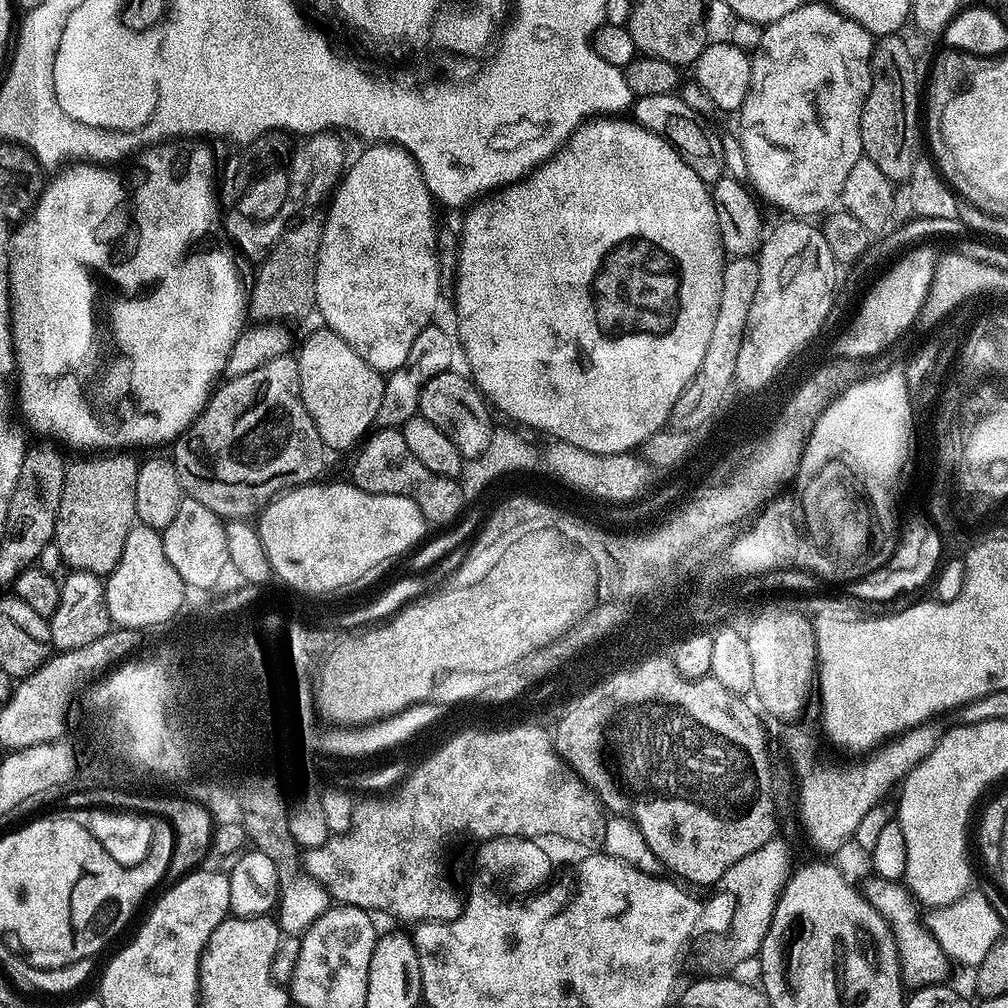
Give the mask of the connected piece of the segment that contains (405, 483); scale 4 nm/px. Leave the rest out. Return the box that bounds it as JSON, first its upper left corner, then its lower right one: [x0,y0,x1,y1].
[350,428,466,525]

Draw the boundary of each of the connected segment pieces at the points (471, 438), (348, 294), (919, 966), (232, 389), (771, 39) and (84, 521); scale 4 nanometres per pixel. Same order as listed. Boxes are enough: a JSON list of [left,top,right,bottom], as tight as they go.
[[419,371,494,460],[315,142,442,374],[862,874,950,990],[170,354,326,521],[738,2,874,218],[54,454,138,578]]

